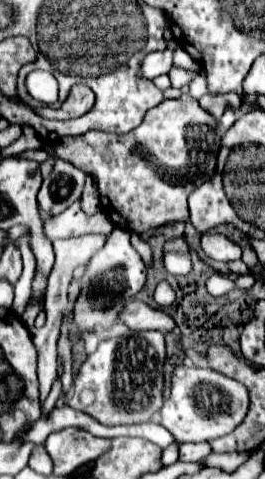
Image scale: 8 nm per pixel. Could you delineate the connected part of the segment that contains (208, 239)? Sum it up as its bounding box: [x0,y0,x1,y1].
[202,232,238,260]

